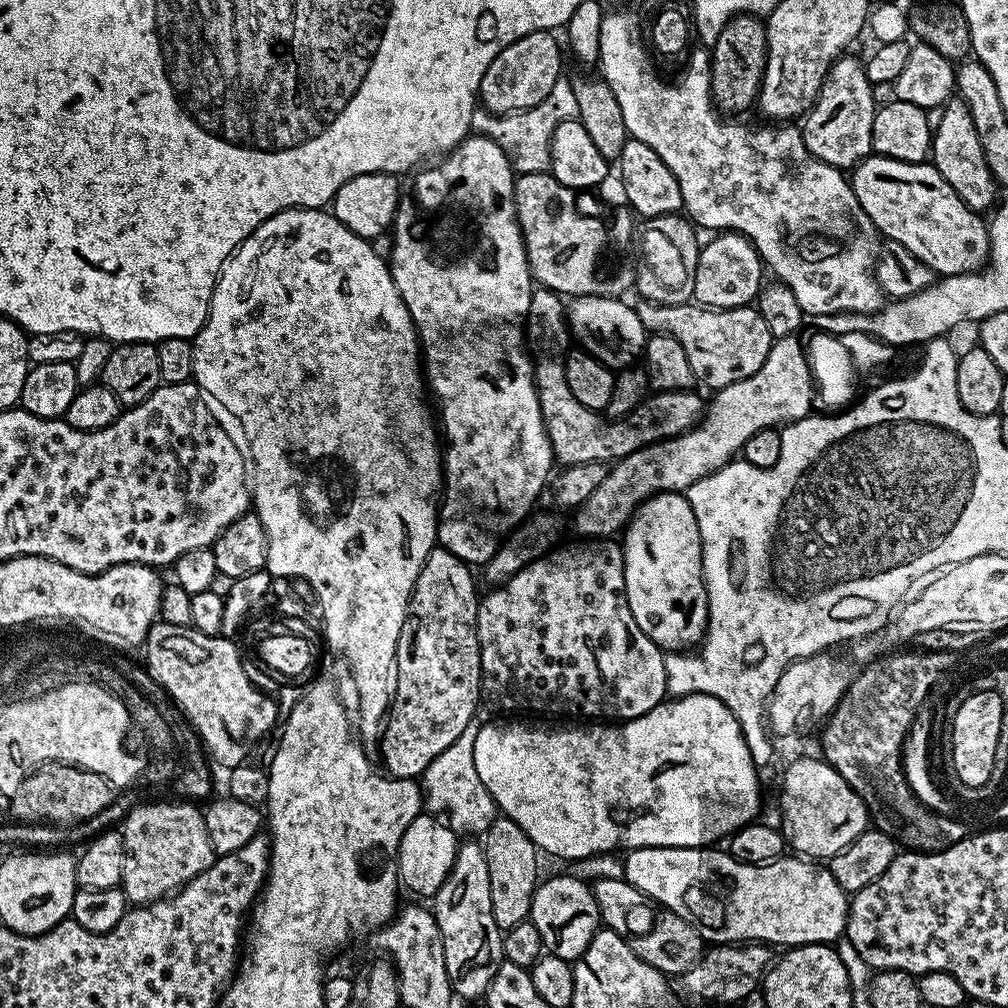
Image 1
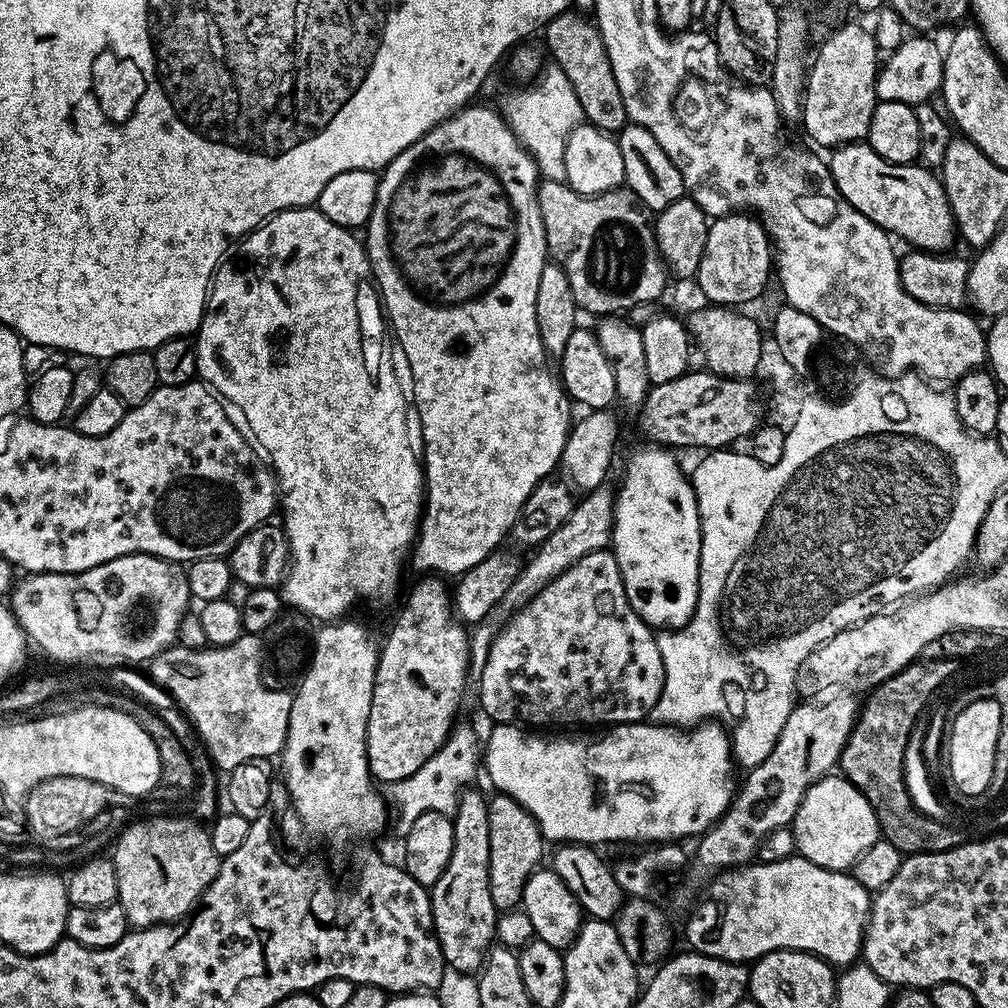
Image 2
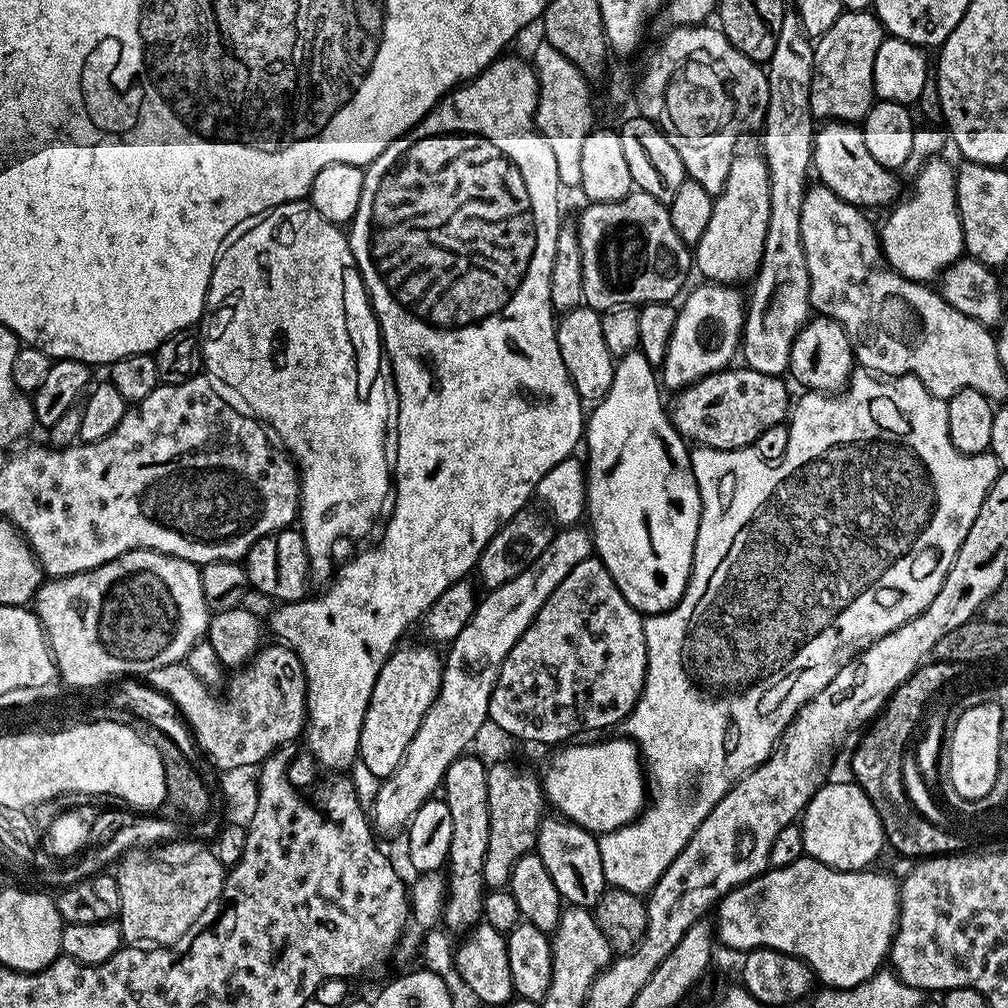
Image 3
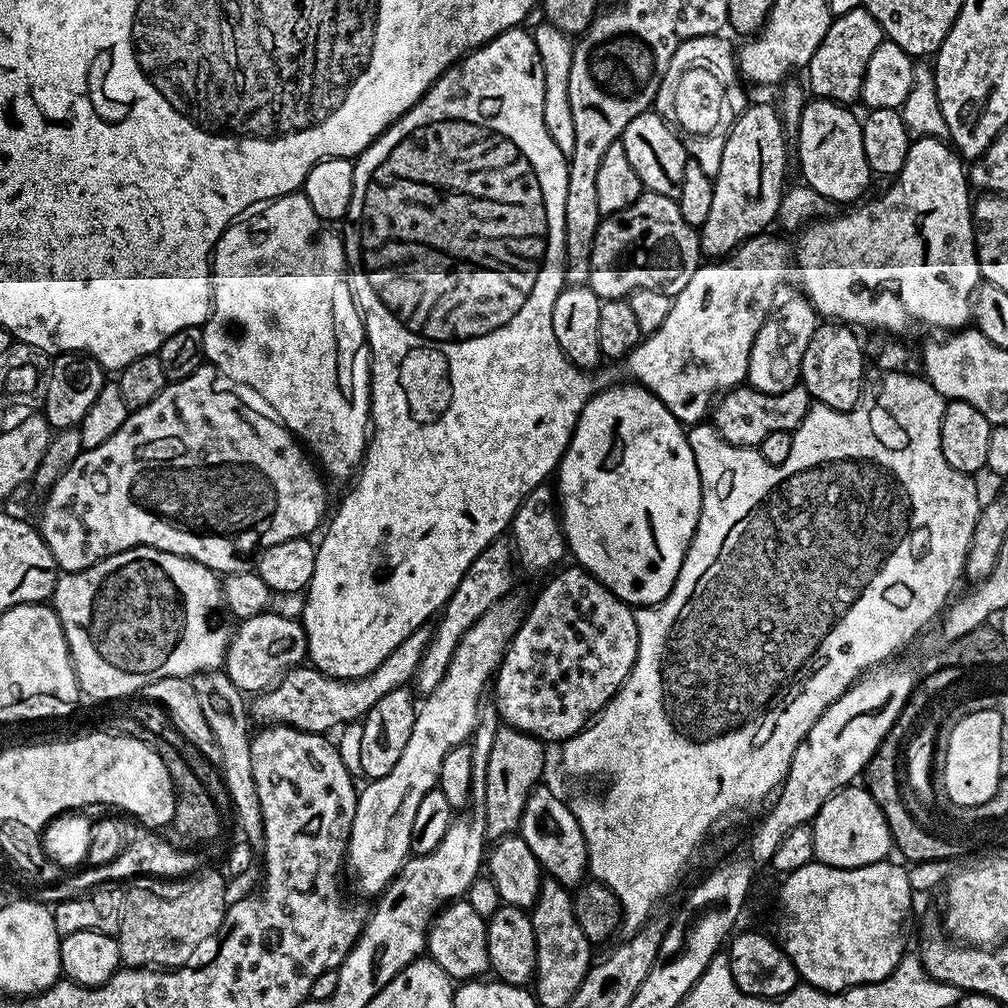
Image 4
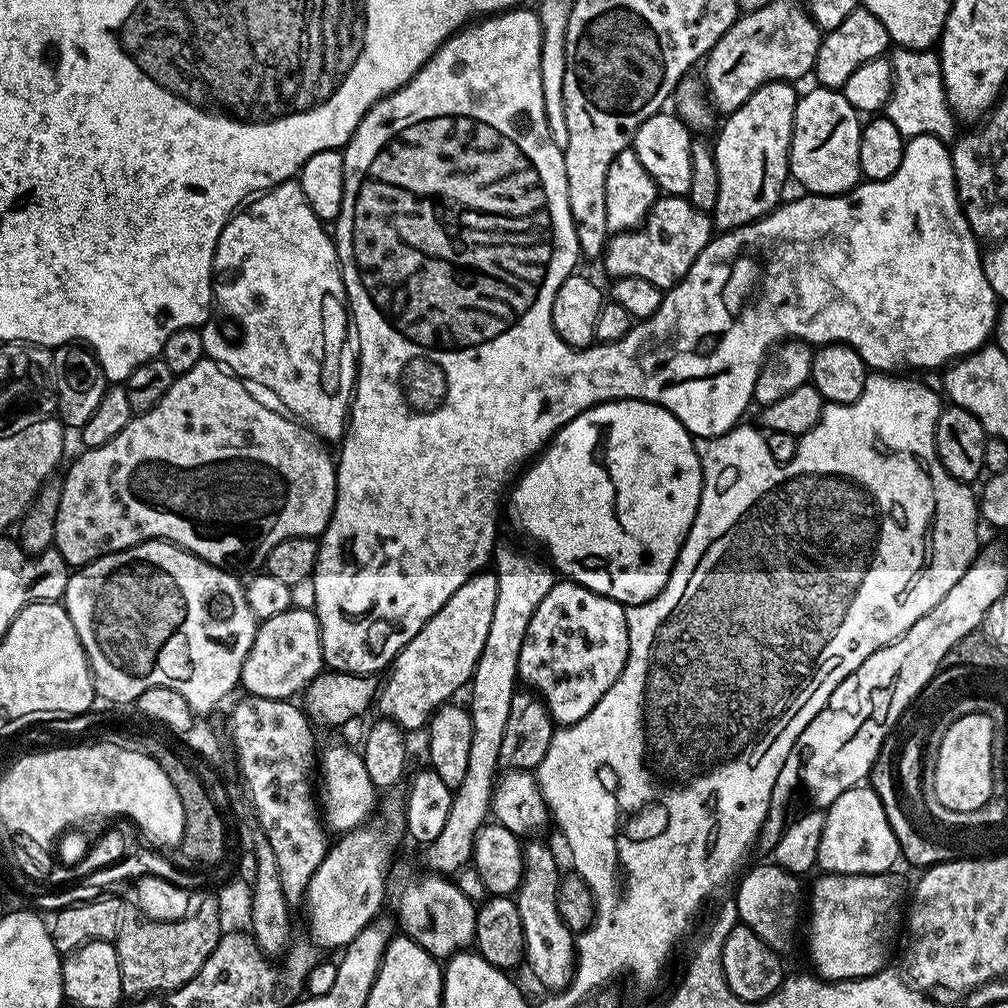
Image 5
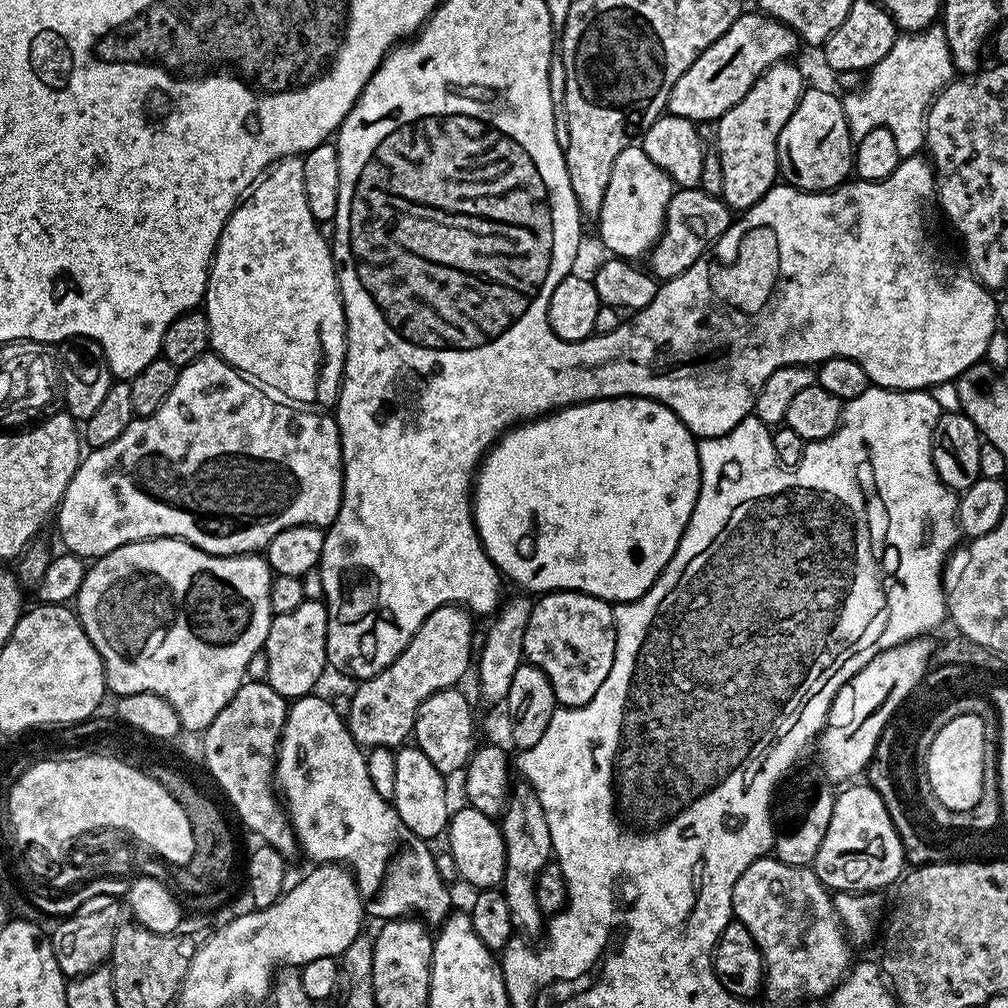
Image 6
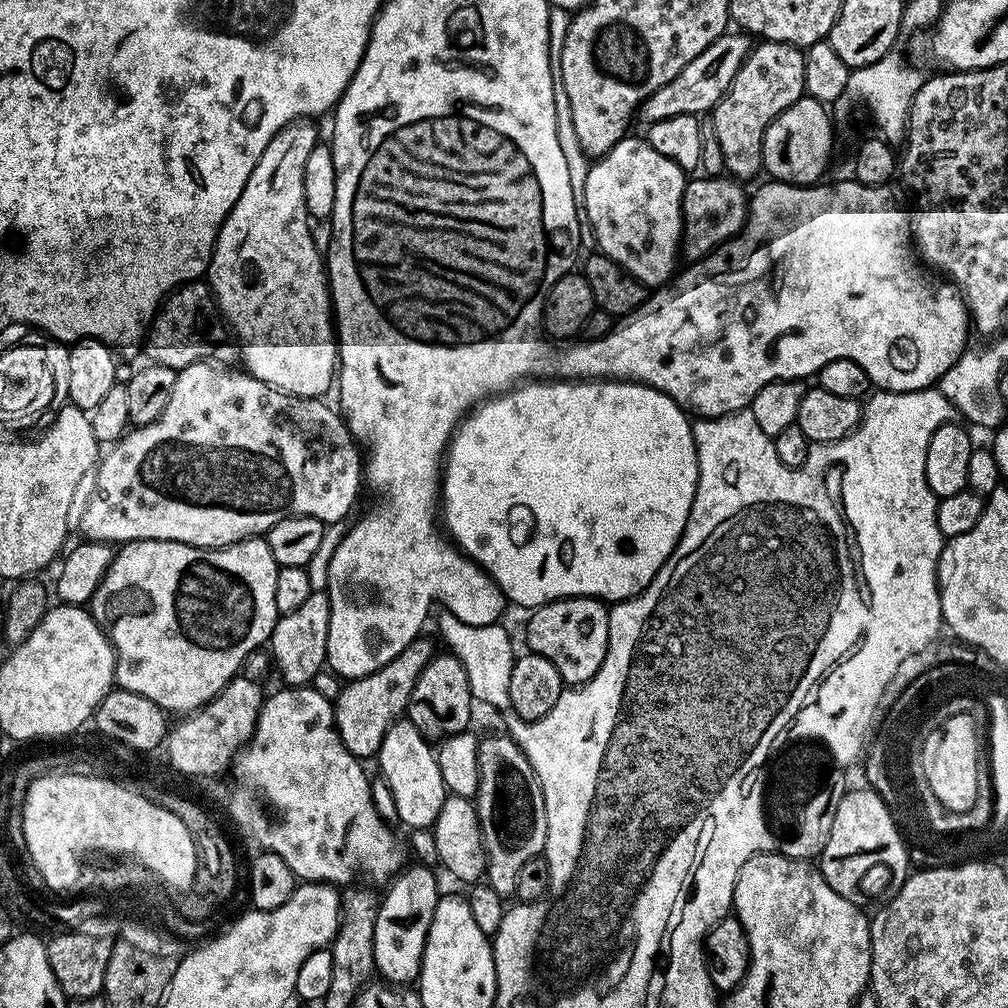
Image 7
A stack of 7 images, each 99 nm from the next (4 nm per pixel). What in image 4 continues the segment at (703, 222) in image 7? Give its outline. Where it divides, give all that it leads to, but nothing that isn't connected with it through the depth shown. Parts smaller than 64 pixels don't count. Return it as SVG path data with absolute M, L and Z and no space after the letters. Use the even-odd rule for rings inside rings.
M641 191L630 207L605 215L598 226L594 250L590 254L587 287L592 288L601 301L625 299L624 272L620 272L616 264L620 264L620 252L624 252L624 248L632 248L632 244L644 244L644 280L652 276L648 268L660 268L656 284L668 284L668 280L676 280L676 272L680 272L680 291L686 282L690 282L690 278L694 278L694 270L698 270L702 263L700 233L688 225L686 218L682 218L682 210L678 210L675 199L666 194ZM644 228L648 228L648 232L680 232L680 244L668 244L668 240L656 240L656 244L648 244L648 240L640 240L640 236L644 236Z

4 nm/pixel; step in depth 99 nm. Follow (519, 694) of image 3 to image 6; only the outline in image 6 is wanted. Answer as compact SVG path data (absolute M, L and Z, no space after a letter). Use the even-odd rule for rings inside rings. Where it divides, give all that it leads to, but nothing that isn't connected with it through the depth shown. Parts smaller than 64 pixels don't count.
M550 592L541 595L533 603L530 622L526 626L524 639L524 658L527 663L538 666L546 678L550 678L550 686L554 686L557 705L566 708L581 708L598 694L598 686L606 682L606 674L610 674L610 666L614 666L614 630L613 605L597 596L587 596L584 592Z

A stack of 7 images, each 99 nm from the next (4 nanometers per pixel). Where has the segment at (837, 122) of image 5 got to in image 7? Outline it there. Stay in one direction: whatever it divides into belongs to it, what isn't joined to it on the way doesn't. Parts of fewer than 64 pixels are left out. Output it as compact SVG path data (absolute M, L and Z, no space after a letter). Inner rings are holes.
M807 94L800 96L798 102L782 110L782 114L778 114L764 132L763 171L769 172L772 175L769 177L776 182L801 186L817 183L832 160L832 124L833 117L824 102Z

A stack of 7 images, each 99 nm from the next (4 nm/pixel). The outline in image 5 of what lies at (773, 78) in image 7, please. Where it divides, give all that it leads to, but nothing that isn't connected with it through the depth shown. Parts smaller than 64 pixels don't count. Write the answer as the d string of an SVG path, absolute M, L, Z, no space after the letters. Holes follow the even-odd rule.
M788 82L764 84L738 110L727 113L723 117L724 125L720 133L714 139L714 151L716 153L716 165L718 166L718 202L714 213L714 224L717 229L727 230L741 228L743 224L749 224L760 220L767 212L781 203L780 191L784 183L789 183L788 151L792 141L792 123L794 122L794 110L798 92Z

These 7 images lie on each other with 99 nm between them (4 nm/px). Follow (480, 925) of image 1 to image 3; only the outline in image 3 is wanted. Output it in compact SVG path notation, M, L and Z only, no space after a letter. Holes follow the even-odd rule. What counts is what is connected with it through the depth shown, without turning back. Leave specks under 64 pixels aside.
M465 754L458 757L444 775L442 798L450 806L450 850L446 861L446 895L442 924L449 933L467 934L484 915L484 875L482 862L486 862L486 842L490 842L490 806L486 798L489 767L478 757Z

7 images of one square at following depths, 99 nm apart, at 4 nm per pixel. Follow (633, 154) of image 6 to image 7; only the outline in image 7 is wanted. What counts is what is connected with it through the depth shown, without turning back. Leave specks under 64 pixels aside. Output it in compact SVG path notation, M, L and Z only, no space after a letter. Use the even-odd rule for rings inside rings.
M635 134L619 140L593 164L584 176L582 216L596 235L597 249L645 286L671 281L677 271L676 256L678 260L682 252L684 169Z

